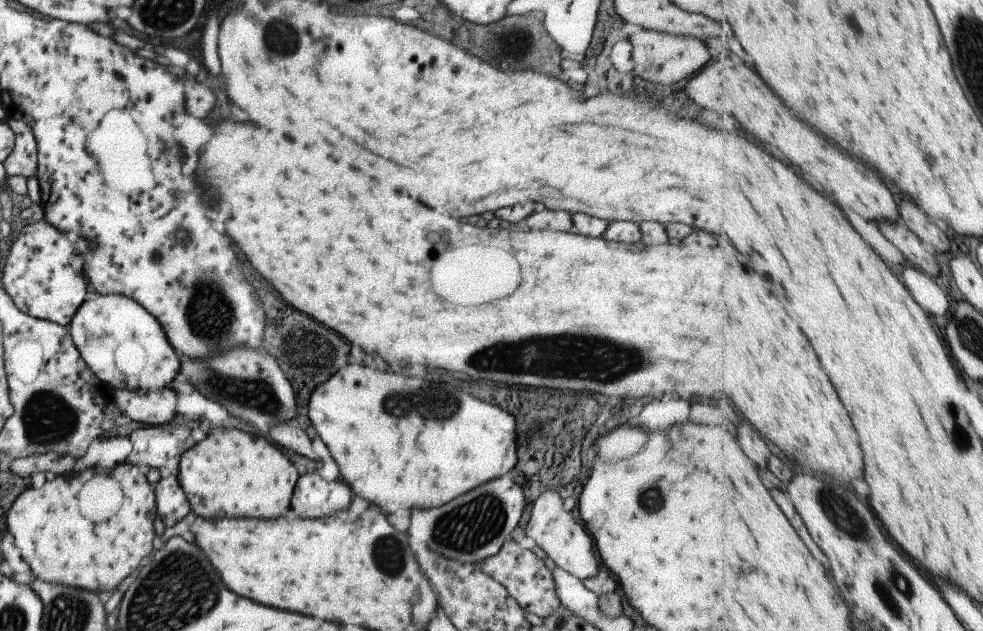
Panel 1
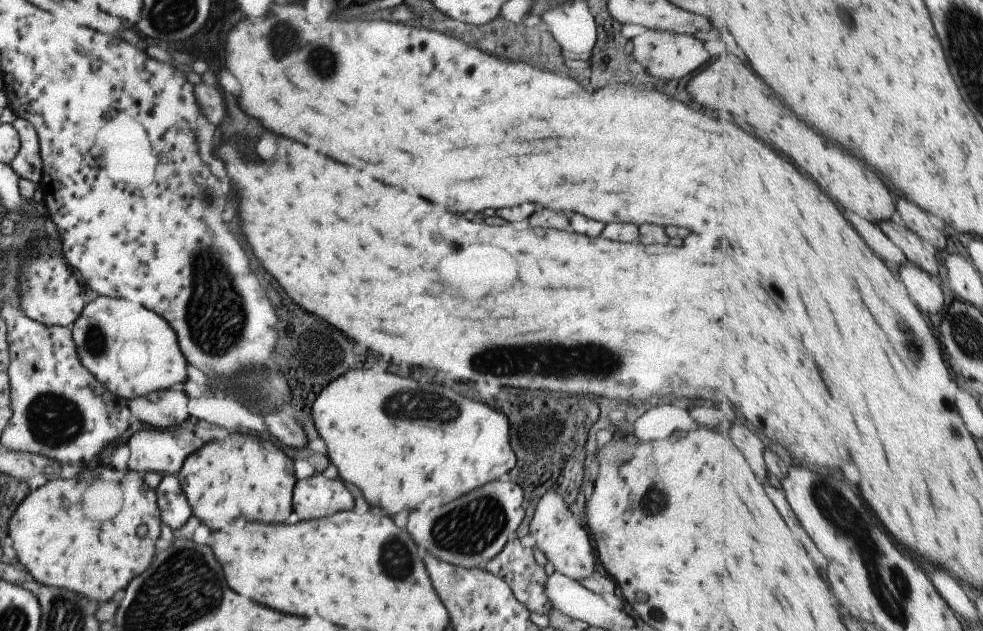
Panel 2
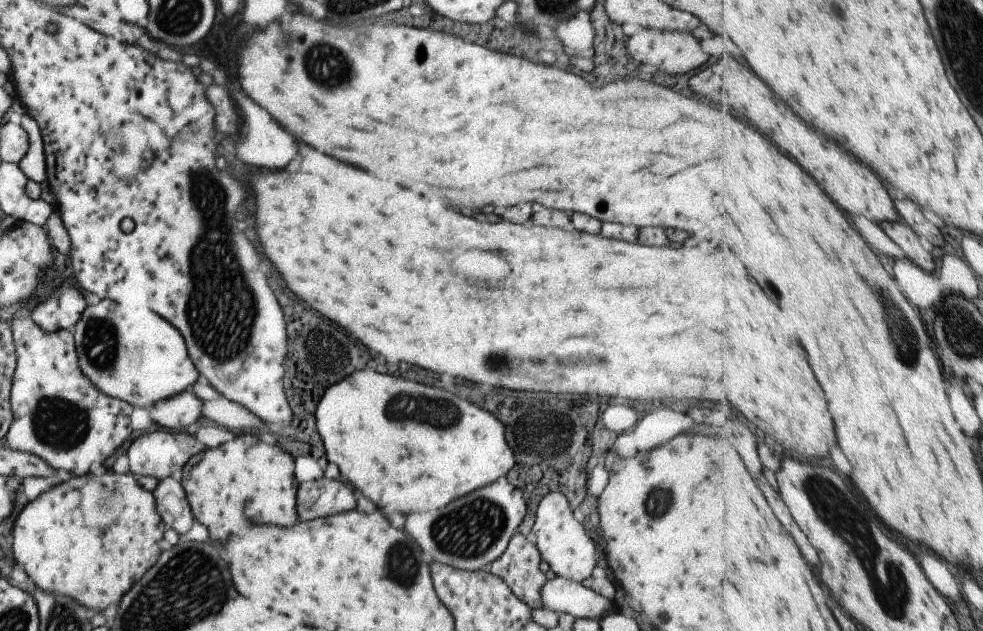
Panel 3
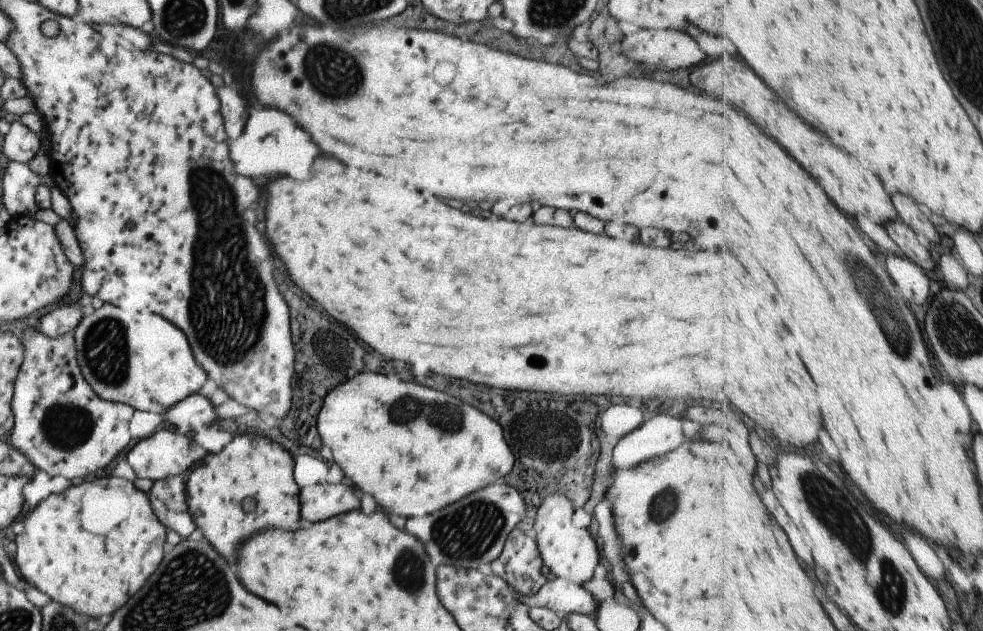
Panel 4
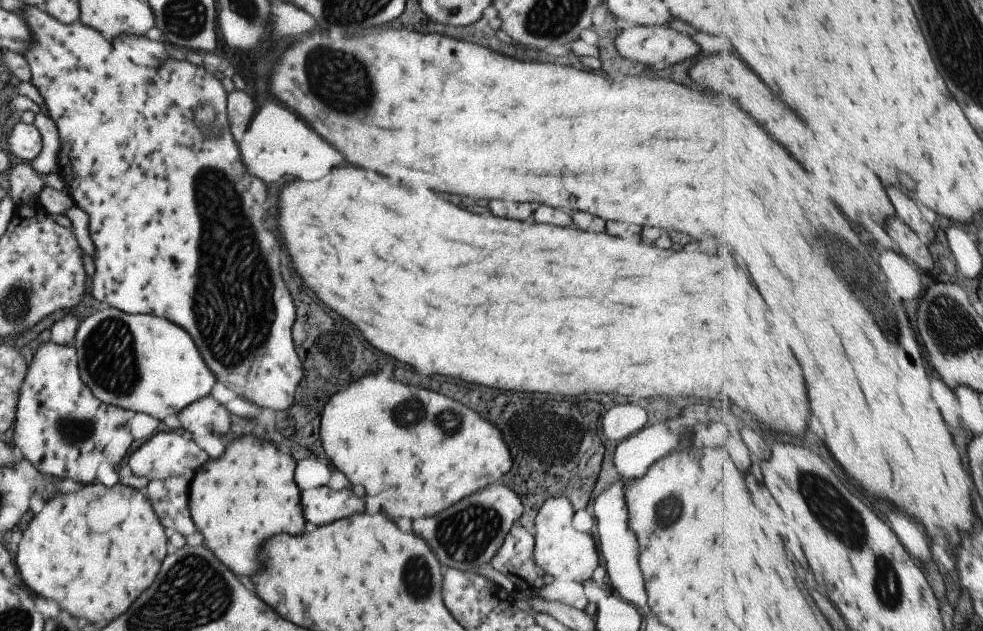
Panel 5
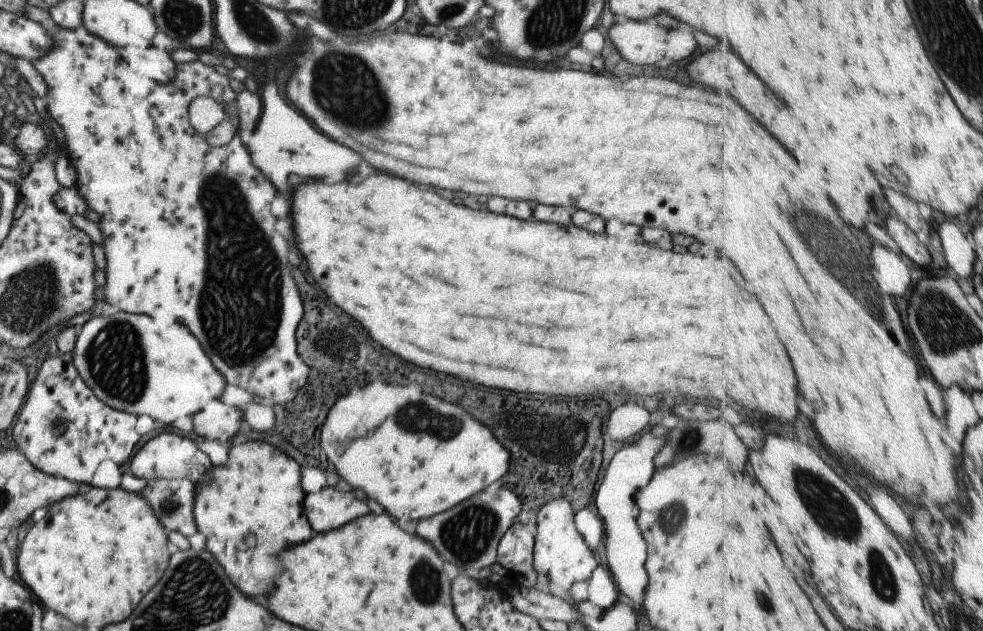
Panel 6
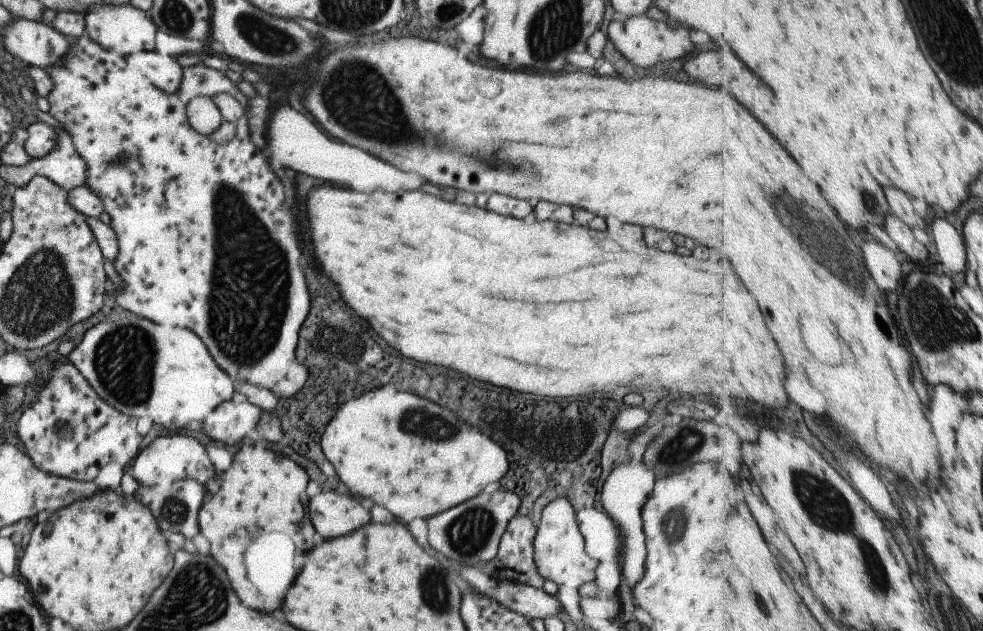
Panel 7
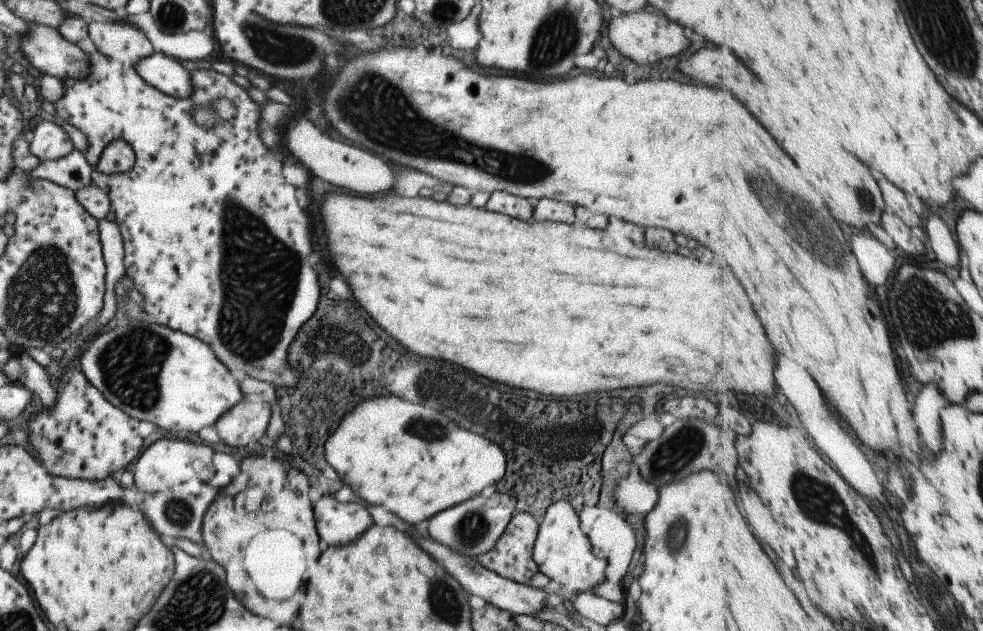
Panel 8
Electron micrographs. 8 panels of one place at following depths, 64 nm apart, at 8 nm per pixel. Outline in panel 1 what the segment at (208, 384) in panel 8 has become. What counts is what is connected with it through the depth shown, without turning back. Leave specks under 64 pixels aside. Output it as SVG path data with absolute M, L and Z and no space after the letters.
M97 294L92 300L84 300L68 324L68 330L82 360L104 384L116 390L126 388L126 390L148 392L148 390L164 388L170 386L176 374L180 372L180 358L174 352L172 344L168 342L168 336L160 326L160 322L152 314L148 314L146 308L142 308L140 304L125 296Z

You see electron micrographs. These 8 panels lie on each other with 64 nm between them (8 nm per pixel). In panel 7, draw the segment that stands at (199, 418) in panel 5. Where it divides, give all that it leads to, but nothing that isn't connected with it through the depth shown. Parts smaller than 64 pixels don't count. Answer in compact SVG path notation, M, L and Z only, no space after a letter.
M228 401L216 406L208 416L212 418L208 418L208 422L202 420L202 430L208 430L208 434L218 442L238 444L258 426L262 408L248 401L239 404Z

